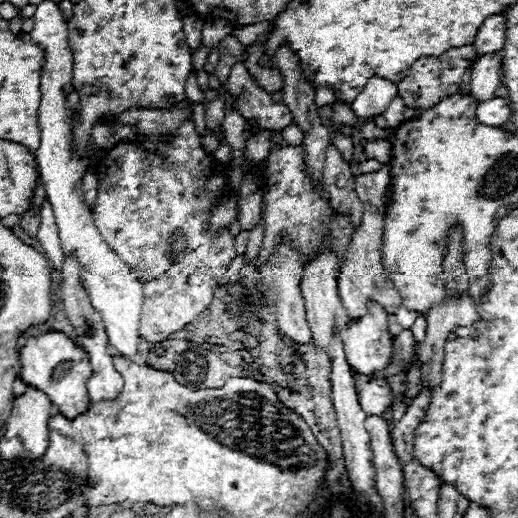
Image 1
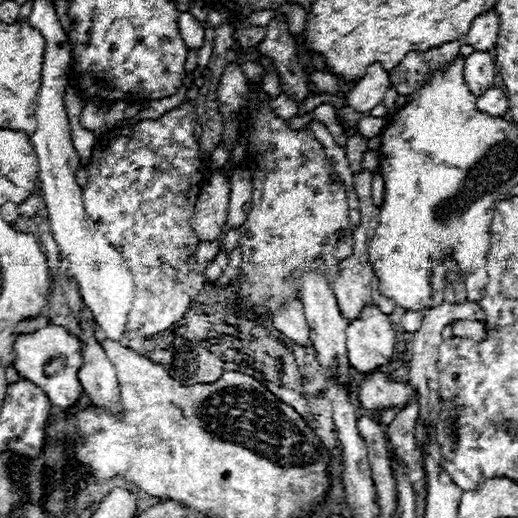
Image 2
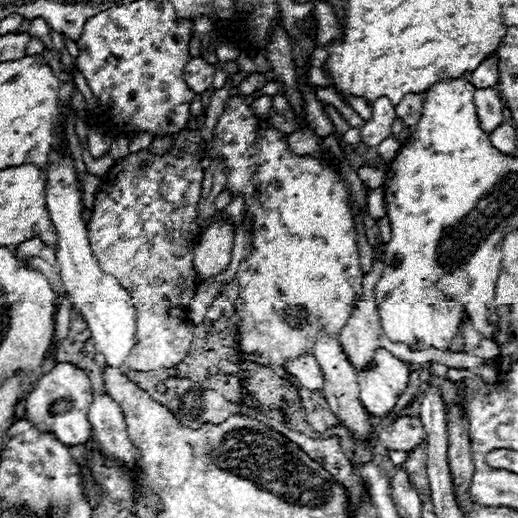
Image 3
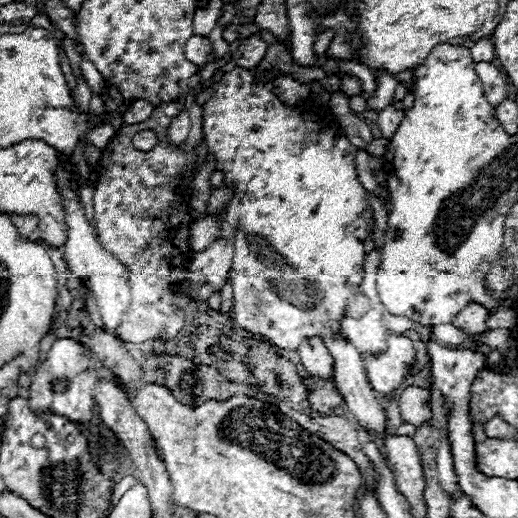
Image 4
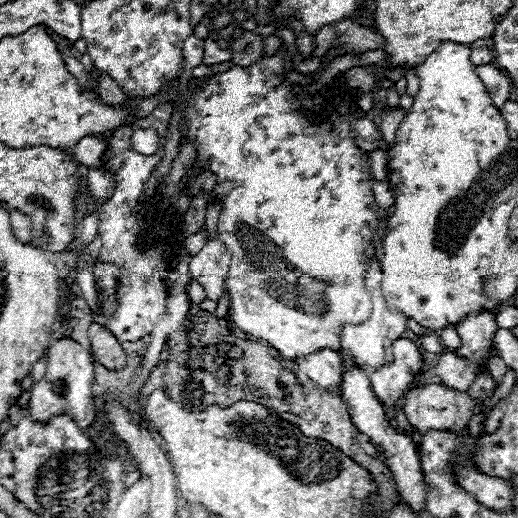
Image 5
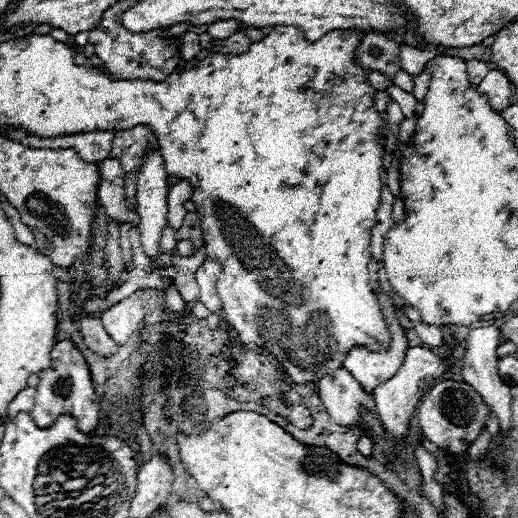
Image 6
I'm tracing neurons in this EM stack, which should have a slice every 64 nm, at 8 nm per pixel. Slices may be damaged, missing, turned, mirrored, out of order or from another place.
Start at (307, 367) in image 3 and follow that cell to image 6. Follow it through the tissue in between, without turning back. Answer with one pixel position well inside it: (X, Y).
(342, 395)

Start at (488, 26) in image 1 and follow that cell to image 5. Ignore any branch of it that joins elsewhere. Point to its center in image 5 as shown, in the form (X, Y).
(482, 56)

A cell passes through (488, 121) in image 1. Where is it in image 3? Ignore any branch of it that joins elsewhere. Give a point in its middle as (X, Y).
(504, 138)

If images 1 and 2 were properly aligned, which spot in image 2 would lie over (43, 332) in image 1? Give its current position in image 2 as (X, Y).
(36, 321)

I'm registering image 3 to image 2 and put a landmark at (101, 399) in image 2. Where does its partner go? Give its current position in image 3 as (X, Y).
(108, 436)

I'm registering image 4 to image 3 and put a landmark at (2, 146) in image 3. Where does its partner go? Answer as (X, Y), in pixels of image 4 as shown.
(2, 120)

